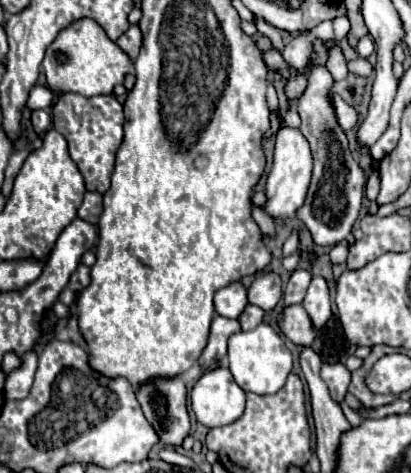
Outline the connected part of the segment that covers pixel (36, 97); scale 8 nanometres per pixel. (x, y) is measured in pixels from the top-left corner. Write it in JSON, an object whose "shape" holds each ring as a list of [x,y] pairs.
{"shape":[[[36,85],[36,87],[30,91],[30,97],[28,97],[26,107],[28,107],[28,109],[48,109],[50,105],[52,105],[52,91],[50,91],[48,87]]]}

